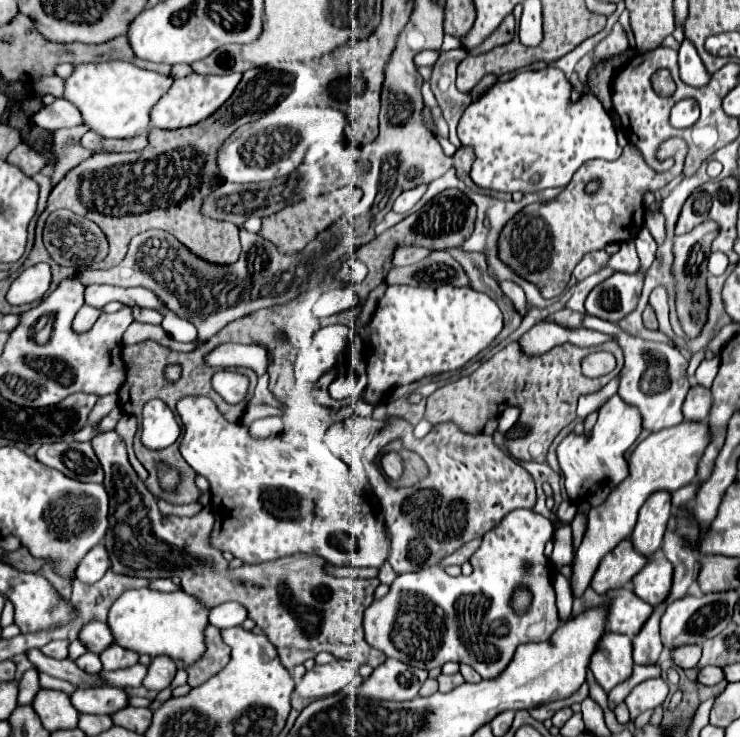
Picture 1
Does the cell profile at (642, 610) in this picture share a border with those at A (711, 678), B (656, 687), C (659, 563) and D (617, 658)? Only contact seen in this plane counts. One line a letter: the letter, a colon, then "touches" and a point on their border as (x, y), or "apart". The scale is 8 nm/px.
A: apart
B: apart
C: touches (639, 597)
D: touches (619, 633)

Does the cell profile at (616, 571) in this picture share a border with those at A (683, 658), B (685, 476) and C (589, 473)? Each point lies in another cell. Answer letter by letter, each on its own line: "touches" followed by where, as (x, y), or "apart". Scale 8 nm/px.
A: apart
B: touches (603, 557)
C: apart

